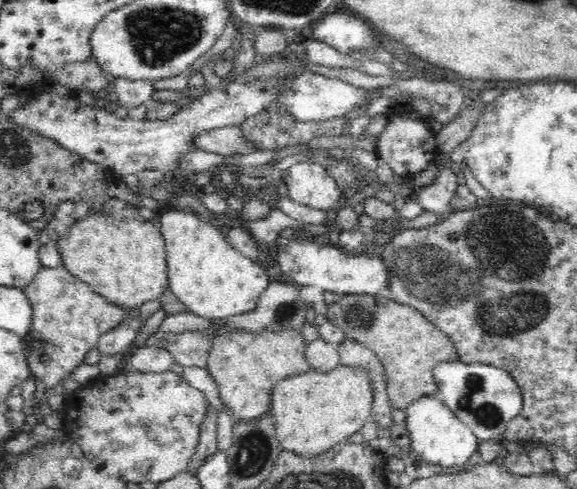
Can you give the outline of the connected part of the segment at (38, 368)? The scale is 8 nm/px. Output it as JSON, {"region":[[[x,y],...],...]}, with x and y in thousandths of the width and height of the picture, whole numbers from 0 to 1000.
{"region":[[[109,542],[95,548],[73,548],[62,560],[52,583],[38,591],[47,603],[57,632],[57,658],[52,677],[40,691],[47,728],[47,744],[71,793],[76,796],[107,787],[114,771],[139,744],[146,744],[149,724],[168,712],[173,687],[210,663],[220,646],[220,630],[187,620],[170,597],[149,577],[125,562]]]}

